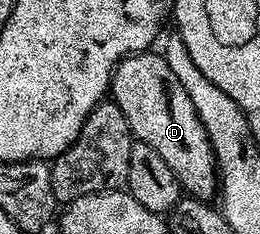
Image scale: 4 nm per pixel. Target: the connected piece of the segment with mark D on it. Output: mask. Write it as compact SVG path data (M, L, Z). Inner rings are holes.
M158 51L135 52L131 56L119 62L111 74L110 99L119 107L121 114L125 114L125 122L129 122L129 130L132 137L140 144L153 146L161 159L173 170L173 174L179 179L179 187L186 195L196 196L198 200L206 202L214 201L217 196L217 165L215 152L209 142L209 134L193 106L193 98L181 86L177 74L169 70L169 62Z

